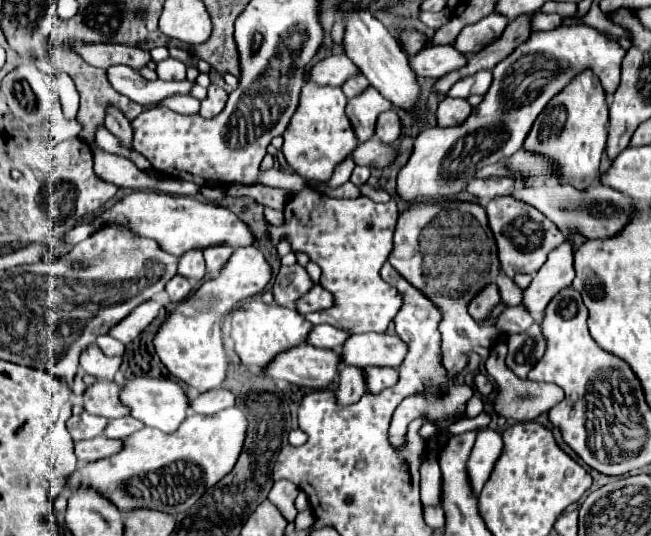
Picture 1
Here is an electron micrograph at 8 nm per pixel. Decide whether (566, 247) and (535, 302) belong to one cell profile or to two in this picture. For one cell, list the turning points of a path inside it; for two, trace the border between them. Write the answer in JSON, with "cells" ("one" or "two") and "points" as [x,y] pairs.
{"cells":"one","points":[[536,303]]}

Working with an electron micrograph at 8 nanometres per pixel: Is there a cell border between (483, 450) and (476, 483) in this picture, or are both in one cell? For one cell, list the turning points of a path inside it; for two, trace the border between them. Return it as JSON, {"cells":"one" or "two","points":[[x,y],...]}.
{"cells":"one","points":[[486,466]]}

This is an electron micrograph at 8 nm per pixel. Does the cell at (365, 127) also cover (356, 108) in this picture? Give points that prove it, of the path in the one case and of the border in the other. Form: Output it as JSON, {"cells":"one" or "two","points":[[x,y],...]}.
{"cells":"one","points":[[365,126]]}

